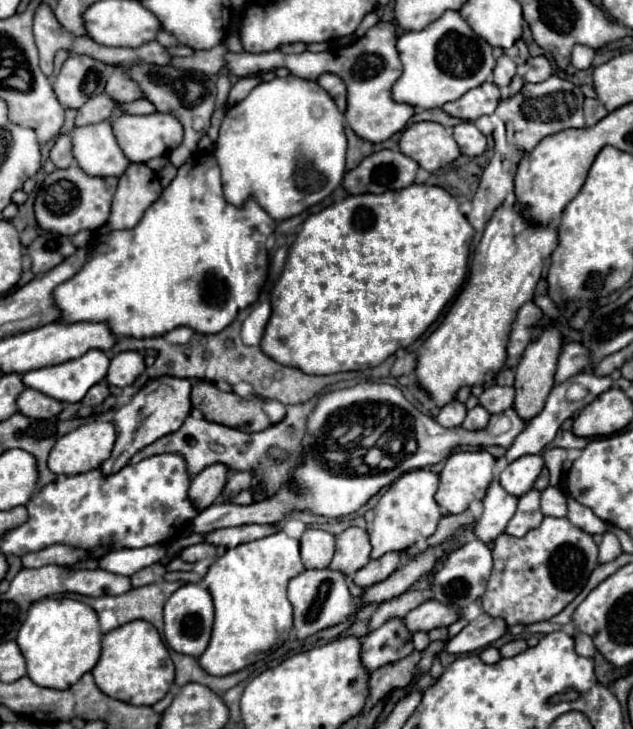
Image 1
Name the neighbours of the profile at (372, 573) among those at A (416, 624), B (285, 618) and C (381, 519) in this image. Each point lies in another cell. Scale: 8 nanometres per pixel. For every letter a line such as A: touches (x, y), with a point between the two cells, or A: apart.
A: apart
B: apart
C: touches (385, 554)

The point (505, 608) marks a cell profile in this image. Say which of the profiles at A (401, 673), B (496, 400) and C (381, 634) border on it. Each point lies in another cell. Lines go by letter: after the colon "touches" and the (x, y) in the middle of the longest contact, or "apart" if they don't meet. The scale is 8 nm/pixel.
A: apart
B: apart
C: apart

